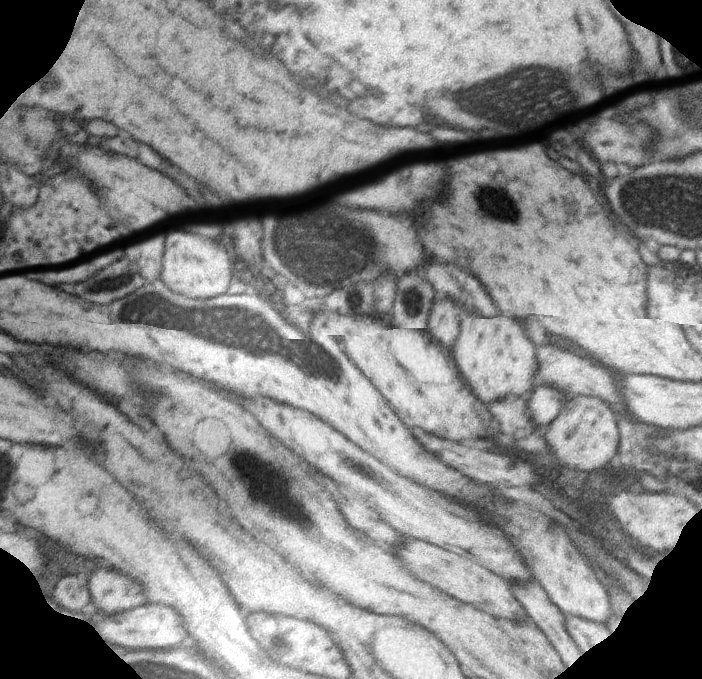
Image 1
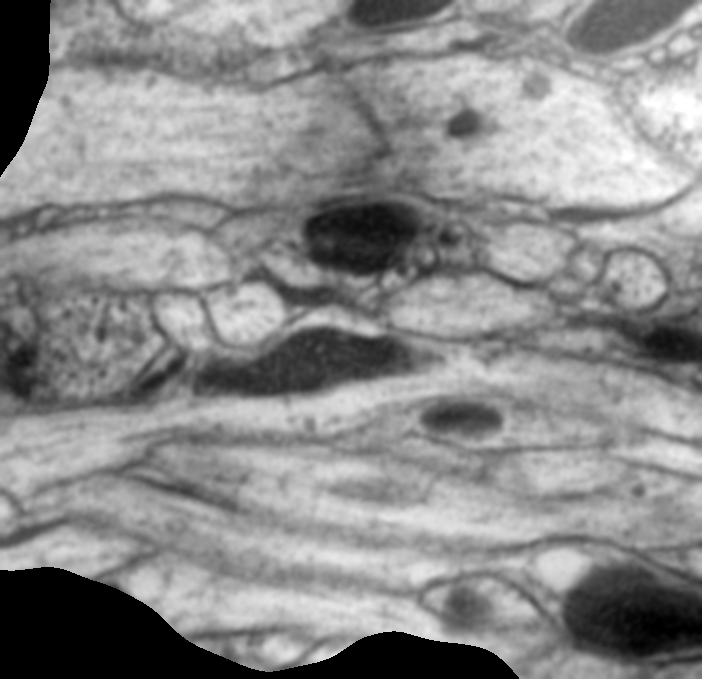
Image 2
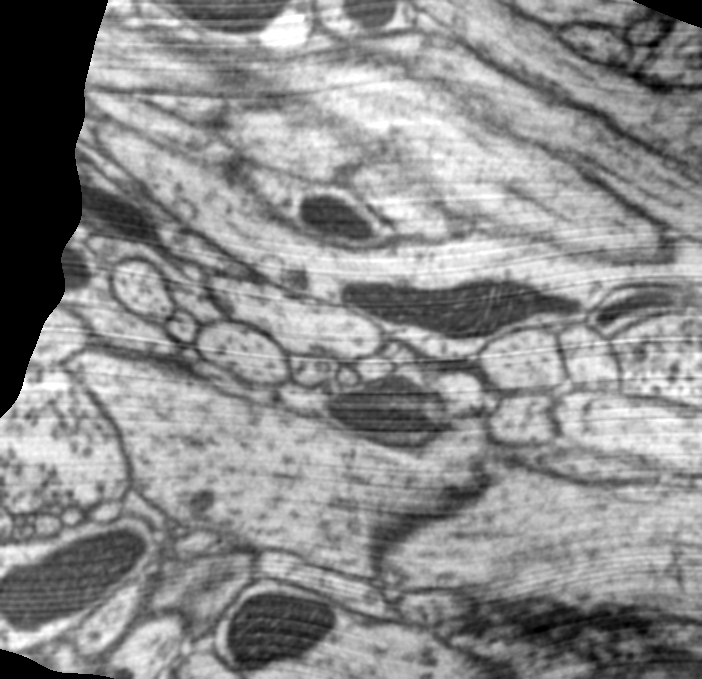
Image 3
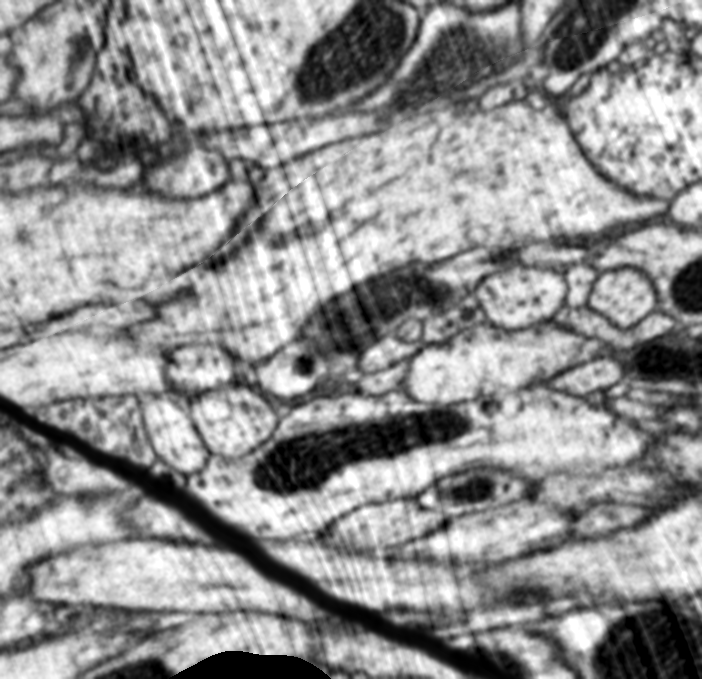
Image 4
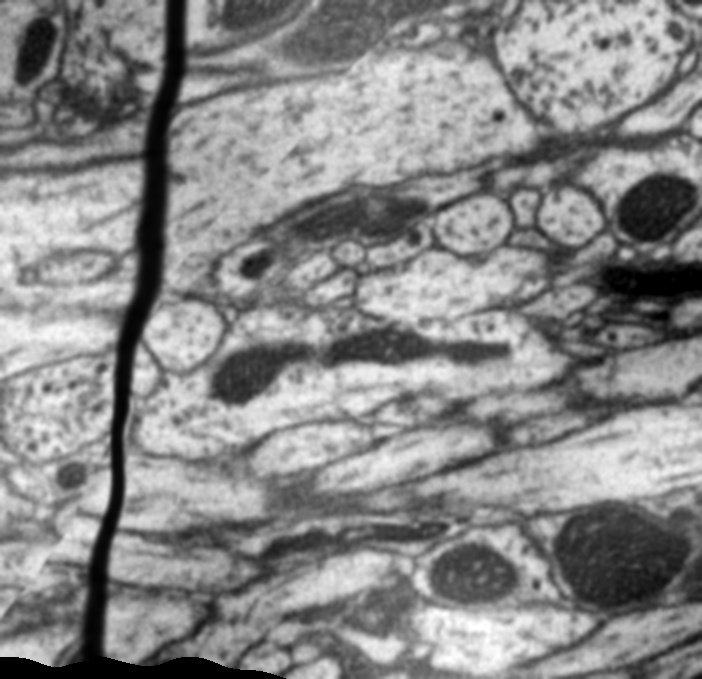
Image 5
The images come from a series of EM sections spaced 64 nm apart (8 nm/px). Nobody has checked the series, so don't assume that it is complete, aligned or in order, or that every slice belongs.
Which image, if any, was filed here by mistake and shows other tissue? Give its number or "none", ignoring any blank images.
none

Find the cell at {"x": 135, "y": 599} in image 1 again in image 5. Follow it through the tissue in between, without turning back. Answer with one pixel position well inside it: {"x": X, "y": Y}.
{"x": 266, "y": 663}

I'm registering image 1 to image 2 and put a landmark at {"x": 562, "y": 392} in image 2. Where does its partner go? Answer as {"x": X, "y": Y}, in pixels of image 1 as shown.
{"x": 472, "y": 510}

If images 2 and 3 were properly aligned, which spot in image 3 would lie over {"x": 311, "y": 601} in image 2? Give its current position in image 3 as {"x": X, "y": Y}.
{"x": 539, "y": 68}

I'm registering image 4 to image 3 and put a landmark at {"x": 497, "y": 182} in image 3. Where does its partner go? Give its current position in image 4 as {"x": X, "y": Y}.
{"x": 334, "y": 568}

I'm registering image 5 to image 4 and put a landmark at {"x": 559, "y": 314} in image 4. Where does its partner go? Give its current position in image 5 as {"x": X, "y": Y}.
{"x": 507, "y": 239}

